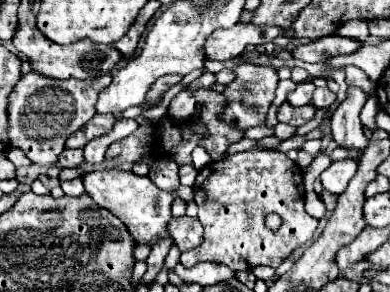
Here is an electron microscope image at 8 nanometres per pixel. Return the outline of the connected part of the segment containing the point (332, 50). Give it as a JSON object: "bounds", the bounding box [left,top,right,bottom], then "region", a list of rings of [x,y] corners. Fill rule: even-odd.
{"bounds":[291,34,363,62],"region":[[[331,34],[331,36],[323,36],[319,40],[313,40],[305,46],[299,46],[291,54],[303,62],[325,62],[327,58],[337,56],[337,54],[351,54],[361,44],[363,44],[361,40],[347,38],[341,34]]]}

